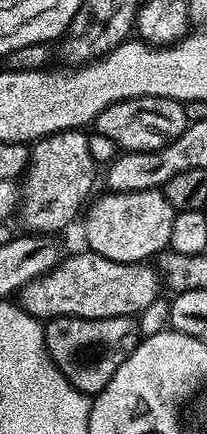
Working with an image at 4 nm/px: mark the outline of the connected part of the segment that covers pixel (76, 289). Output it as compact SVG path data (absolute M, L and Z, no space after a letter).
M92 251L66 256L56 268L35 278L19 291L19 304L32 317L52 319L55 317L133 317L149 309L157 301L163 289L163 277L152 269L152 264L115 263Z

